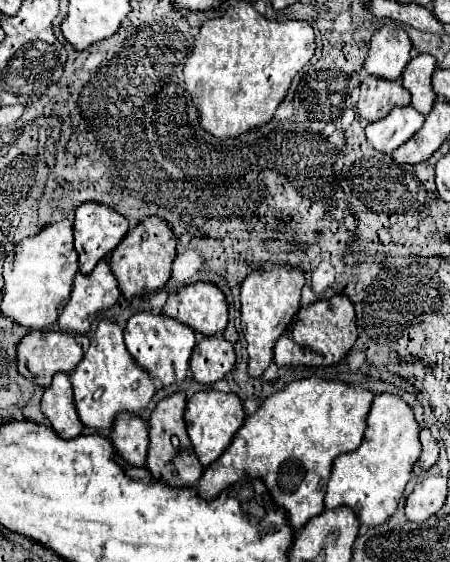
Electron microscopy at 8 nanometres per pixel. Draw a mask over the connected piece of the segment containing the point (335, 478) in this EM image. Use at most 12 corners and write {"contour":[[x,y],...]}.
{"contour":[[377,394],[325,506],[371,528],[395,514],[419,452],[413,408]]}

